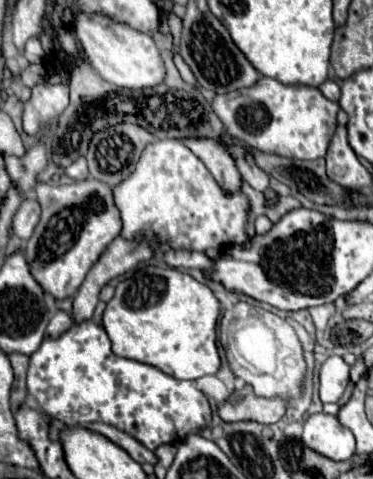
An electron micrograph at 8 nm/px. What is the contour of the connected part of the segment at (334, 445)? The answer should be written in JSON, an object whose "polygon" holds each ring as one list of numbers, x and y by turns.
{"polygon":[[312,414,304,420,302,442,330,460,350,460,356,448,354,434,338,424,336,416]]}

